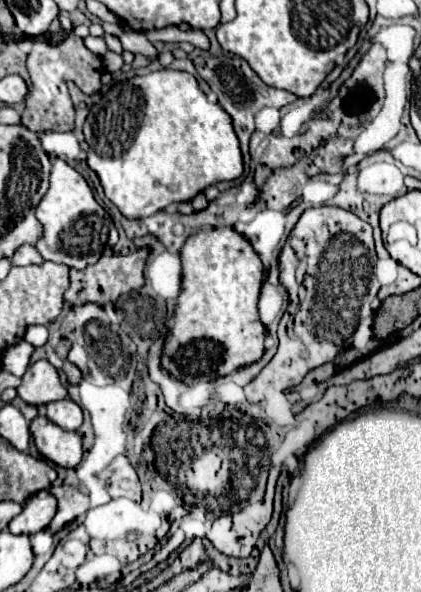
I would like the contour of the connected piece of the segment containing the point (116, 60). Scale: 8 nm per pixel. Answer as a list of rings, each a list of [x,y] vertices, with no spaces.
[[[107,50],[105,56],[103,56],[103,64],[105,64],[107,72],[117,72],[123,66],[123,58],[121,58],[121,54],[115,54],[115,52]]]

